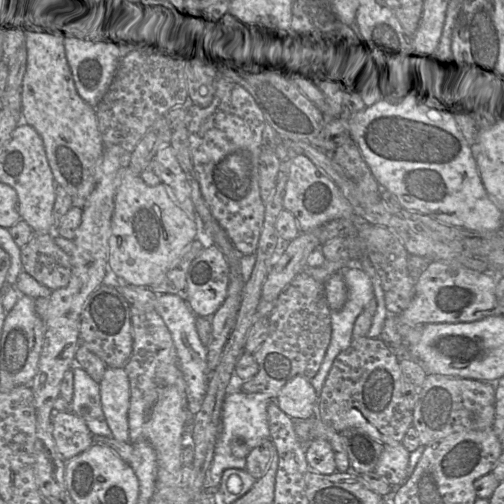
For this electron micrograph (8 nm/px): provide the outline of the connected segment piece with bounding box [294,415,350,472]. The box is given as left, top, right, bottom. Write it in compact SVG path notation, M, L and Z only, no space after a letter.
M318 416L294 422L294 430L299 440L309 443L316 438L327 440L334 452L338 472L346 472L350 469L350 463L339 432L325 424Z

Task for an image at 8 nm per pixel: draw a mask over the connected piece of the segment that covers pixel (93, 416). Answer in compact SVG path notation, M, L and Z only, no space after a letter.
M81 367L73 371L73 414L80 417L93 436L111 437L111 430L106 422L100 399L99 384Z

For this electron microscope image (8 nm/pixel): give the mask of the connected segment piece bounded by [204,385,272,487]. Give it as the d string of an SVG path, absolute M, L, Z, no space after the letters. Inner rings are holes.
M232 385L223 402L220 431L215 444L214 457L206 473L204 487L218 487L222 473L226 469L245 469L246 457L236 458L231 453L230 445L233 439L242 439L251 451L261 442L270 438L267 406L271 400L272 398L265 393L246 393Z

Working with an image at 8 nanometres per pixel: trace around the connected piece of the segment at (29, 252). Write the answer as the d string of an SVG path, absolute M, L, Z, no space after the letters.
M34 232L29 242L21 248L23 271L46 286L51 291L66 287L72 274L70 254L61 249L54 241L54 234Z

